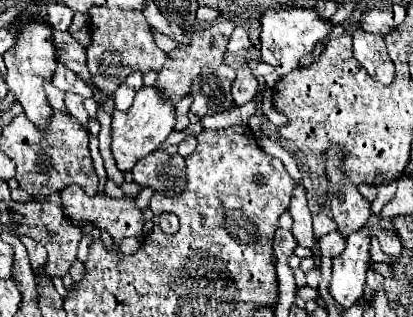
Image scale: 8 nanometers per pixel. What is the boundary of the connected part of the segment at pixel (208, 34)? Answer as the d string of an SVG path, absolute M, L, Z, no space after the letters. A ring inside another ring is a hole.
M220 17L218 21L214 21L210 27L202 29L202 31L194 31L192 33L192 45L190 47L180 47L176 51L172 51L166 59L166 65L164 69L158 73L158 79L156 79L156 87L158 91L162 93L164 99L170 99L170 101L180 101L182 97L186 97L190 93L190 85L192 81L208 67L208 69L218 69L218 65L222 65L222 59L224 59L224 49L230 41L230 35L234 31L234 21L226 19L226 17Z

